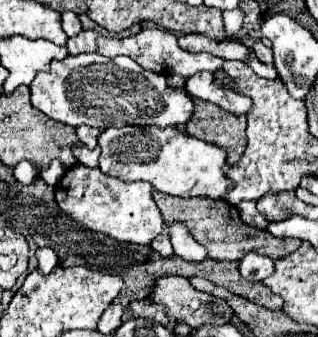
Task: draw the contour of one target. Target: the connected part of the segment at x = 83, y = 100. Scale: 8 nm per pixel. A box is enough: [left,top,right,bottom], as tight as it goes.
[30,53,194,127]

